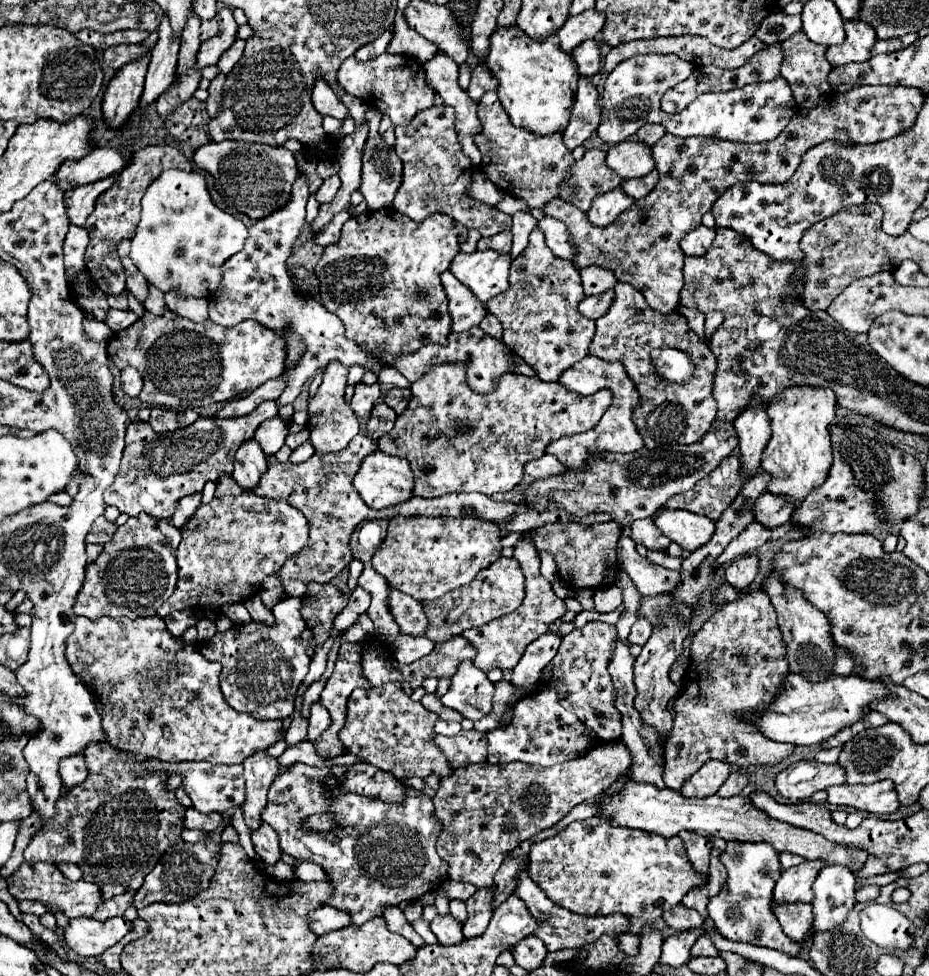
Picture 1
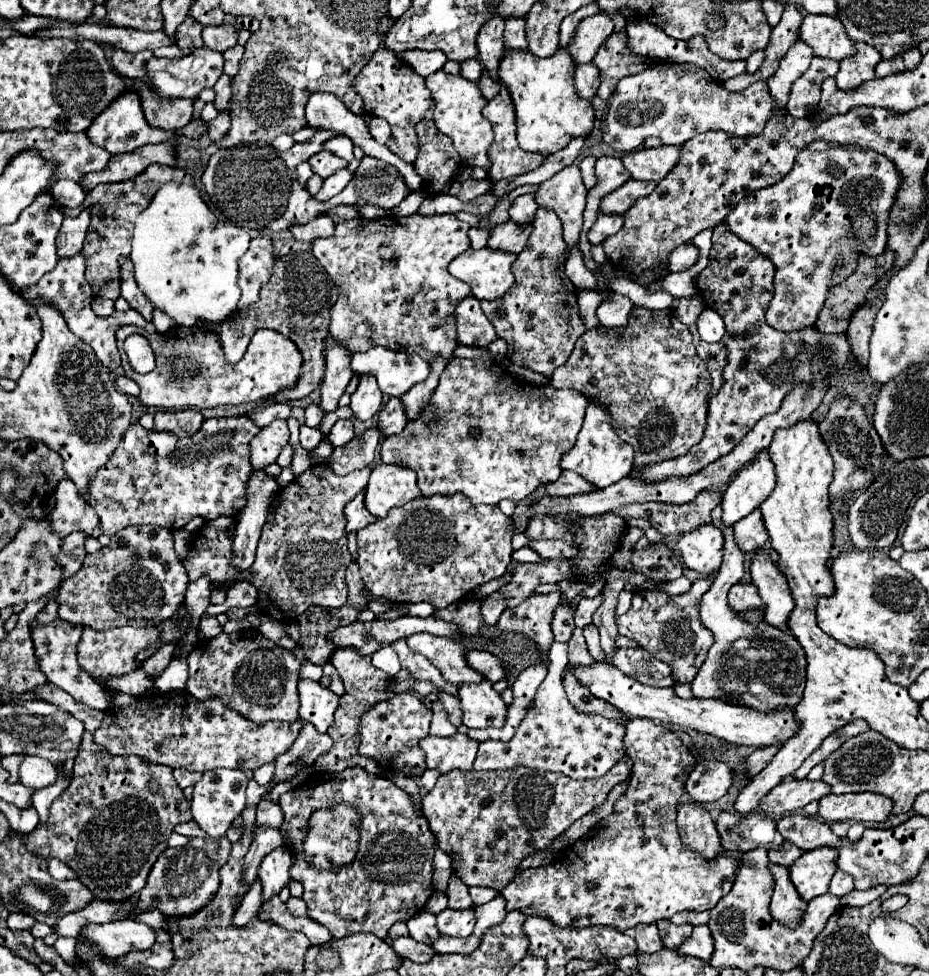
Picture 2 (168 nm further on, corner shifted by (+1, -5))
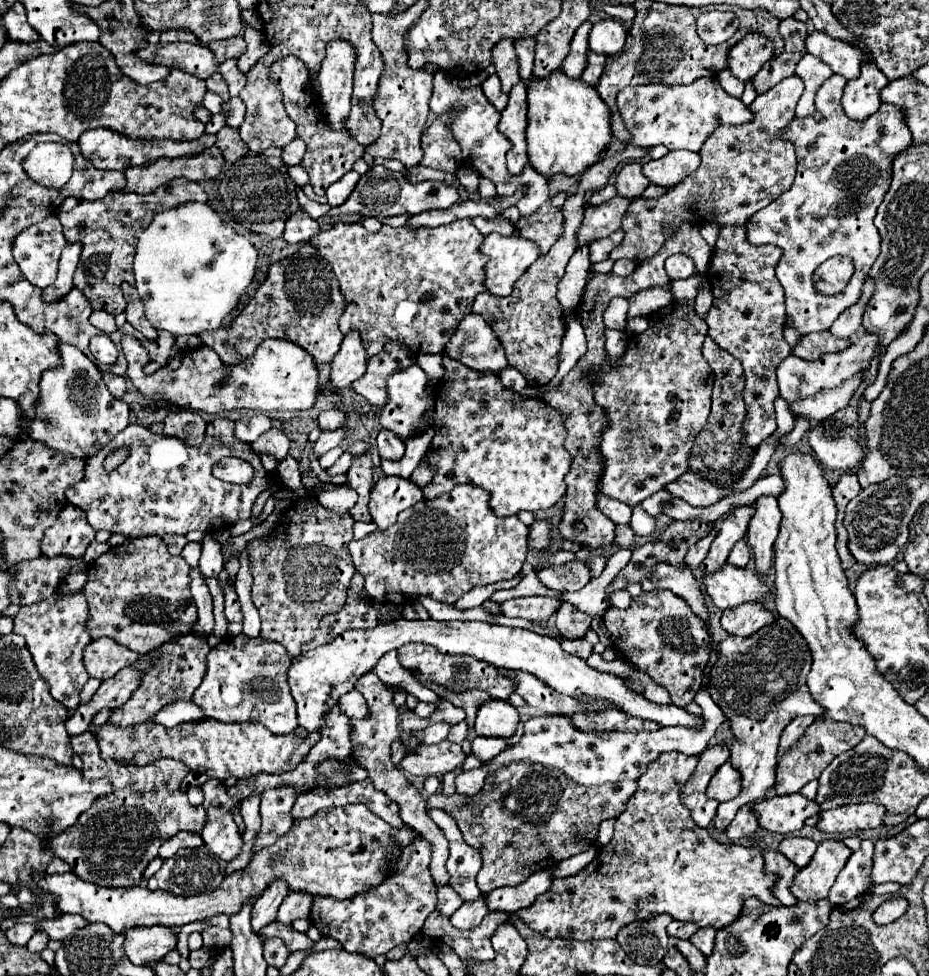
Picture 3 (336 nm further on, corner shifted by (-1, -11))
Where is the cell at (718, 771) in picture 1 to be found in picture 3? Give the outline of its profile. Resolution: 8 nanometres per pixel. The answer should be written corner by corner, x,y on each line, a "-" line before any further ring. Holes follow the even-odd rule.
724,763
714,777
710,779
710,785
706,789
710,799
716,801
730,801
740,793
740,779
738,779
738,771
734,771
734,767
730,763

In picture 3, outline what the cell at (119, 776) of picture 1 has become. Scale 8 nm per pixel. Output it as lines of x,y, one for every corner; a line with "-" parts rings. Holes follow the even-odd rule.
90,731
82,735
70,736
72,750
84,763
82,775
88,781
94,779
110,779
114,783
114,789
110,795
102,795
94,801
94,805
88,809
88,813
82,813
76,821
76,827
68,827
60,835
50,835
46,837
46,847
50,847
50,853
56,855
58,859
66,861
72,871
80,877
86,879
88,883
100,885
100,887
138,887
144,881
144,869
146,865
158,855
158,847
176,835
178,831
192,831
200,833
202,825
206,821
206,811
204,807
192,807
186,799
186,793
180,791
180,781
186,777
188,767
184,763
178,763
174,759
160,759
156,763
150,763
146,767
136,767
136,765
122,765
114,761
104,761
98,751
96,737
90,735

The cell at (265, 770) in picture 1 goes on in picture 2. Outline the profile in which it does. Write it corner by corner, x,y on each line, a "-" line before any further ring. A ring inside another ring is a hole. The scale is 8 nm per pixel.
258,827
256,835
254,835
254,843
250,845
250,851
246,855
244,861
244,869
242,869
242,879
246,885
252,885
258,877
258,867
262,863
262,859
276,847
284,845
280,831
278,829
270,829
270,827

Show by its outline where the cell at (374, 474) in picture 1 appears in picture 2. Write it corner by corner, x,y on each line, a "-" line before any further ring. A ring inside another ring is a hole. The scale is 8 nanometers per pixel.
378,465
366,487
366,509
374,517
386,517
392,507
420,497
416,473
398,465

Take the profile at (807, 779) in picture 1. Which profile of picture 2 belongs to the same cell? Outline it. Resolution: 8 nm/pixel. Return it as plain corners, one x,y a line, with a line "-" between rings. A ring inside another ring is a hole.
784,779
780,785
776,785
770,793
766,793
760,799
760,811
768,813
770,817
784,817
792,811
802,809
810,801
822,799
828,793
830,785
826,785
824,781

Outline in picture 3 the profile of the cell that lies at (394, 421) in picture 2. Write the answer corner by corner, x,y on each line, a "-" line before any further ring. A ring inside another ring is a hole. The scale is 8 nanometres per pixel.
382,429
376,437
376,447
380,459
400,459
404,455
404,441
398,439
392,431

